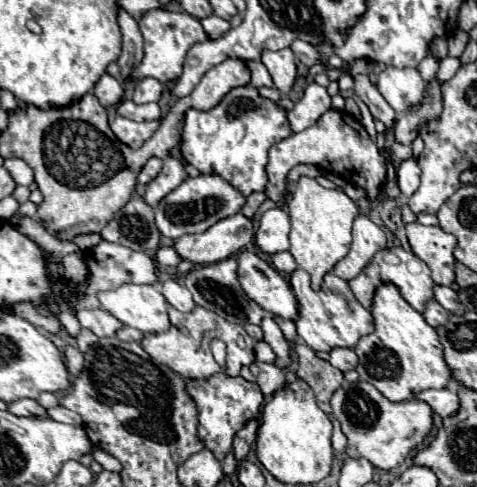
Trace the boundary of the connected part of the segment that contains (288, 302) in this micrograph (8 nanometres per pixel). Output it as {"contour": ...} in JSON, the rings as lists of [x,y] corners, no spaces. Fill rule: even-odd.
{"contour":[[[243,250],[237,262],[241,288],[253,302],[285,320],[297,320],[297,296],[293,296],[289,282],[271,264],[249,250]]]}

